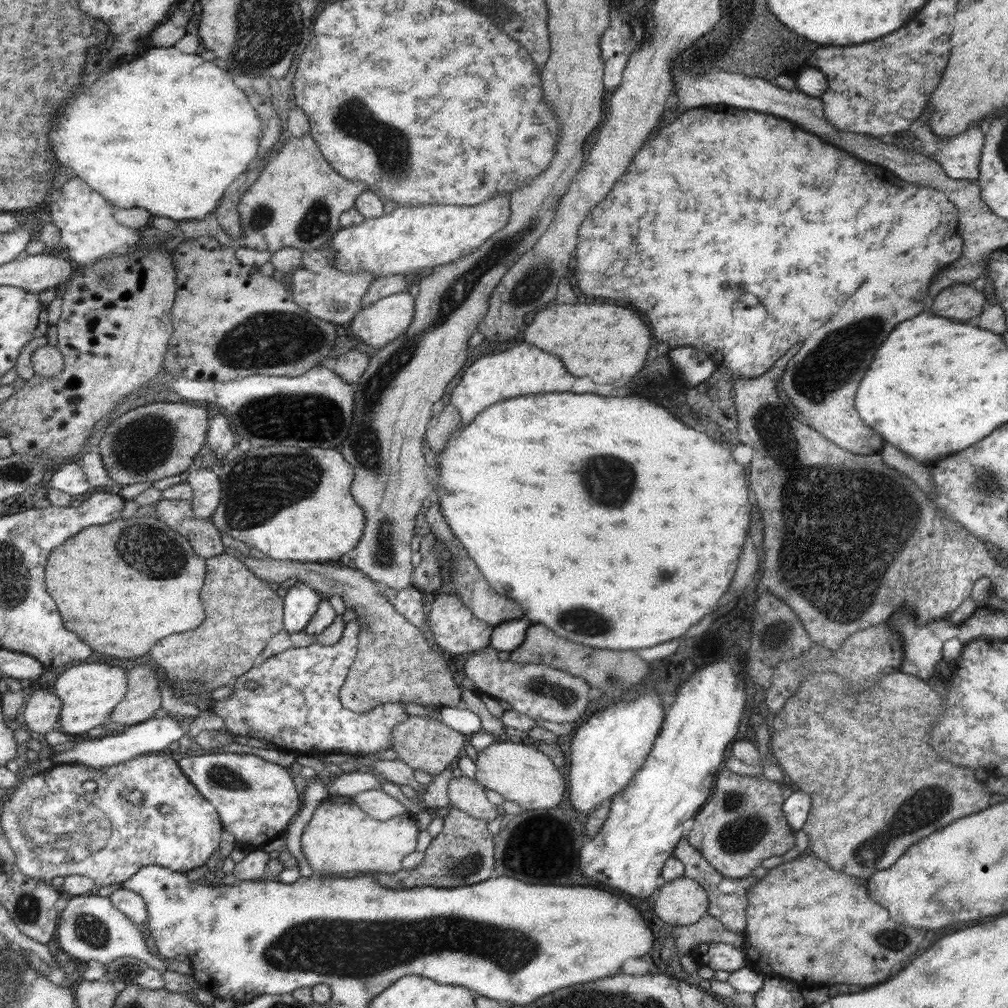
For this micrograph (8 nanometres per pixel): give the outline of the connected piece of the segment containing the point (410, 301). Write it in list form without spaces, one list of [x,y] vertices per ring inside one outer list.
[[[402,291],[361,308],[351,319],[351,329],[366,344],[381,349],[404,335],[414,316],[414,297]]]

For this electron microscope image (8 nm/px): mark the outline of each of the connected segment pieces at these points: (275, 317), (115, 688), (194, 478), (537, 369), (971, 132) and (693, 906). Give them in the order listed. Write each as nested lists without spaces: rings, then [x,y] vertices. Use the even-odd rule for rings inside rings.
[[[202,236],[196,238],[192,242],[184,242],[174,250],[172,256],[175,270],[177,270],[176,279],[176,298],[175,304],[171,309],[171,318],[174,322],[174,336],[171,337],[170,348],[168,349],[168,361],[164,361],[164,367],[168,369],[168,377],[184,377],[196,380],[211,380],[218,382],[228,382],[240,377],[252,375],[264,375],[283,377],[284,375],[294,378],[294,376],[302,376],[306,374],[310,368],[314,368],[316,364],[320,364],[320,360],[324,360],[336,342],[336,324],[327,320],[316,318],[315,315],[299,306],[294,299],[294,292],[289,289],[286,284],[275,280],[273,276],[263,276],[256,267],[244,266],[236,257],[237,250],[229,245],[222,245],[216,238],[212,236]]]
[[[82,664],[72,666],[57,680],[56,692],[63,698],[61,726],[66,734],[86,734],[98,726],[110,722],[116,707],[127,695],[126,669],[108,664]]]
[[[200,467],[200,470],[188,471],[185,482],[194,490],[194,496],[190,500],[194,516],[211,521],[222,496],[219,476],[210,468]]]
[[[522,341],[506,351],[476,359],[452,390],[450,403],[460,412],[461,426],[468,426],[484,408],[498,401],[528,394],[568,392],[572,384],[574,376],[564,368],[558,356]]]
[[[972,126],[968,131],[950,138],[935,135],[935,140],[937,149],[932,159],[940,164],[950,178],[977,180],[985,144],[985,135],[980,126]]]
[[[686,876],[665,883],[656,890],[654,899],[655,913],[672,926],[696,924],[708,913],[707,892]]]

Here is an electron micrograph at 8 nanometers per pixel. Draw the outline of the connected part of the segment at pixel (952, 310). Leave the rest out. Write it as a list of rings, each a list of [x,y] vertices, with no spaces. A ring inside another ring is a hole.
[[[956,284],[942,290],[936,296],[932,304],[932,314],[940,314],[942,318],[956,318],[960,322],[966,322],[974,316],[980,316],[984,302],[986,302],[984,292],[974,290],[971,284]]]

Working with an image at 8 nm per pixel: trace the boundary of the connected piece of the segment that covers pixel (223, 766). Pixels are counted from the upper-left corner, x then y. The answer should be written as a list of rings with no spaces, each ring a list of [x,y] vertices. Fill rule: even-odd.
[[[213,752],[205,756],[180,756],[178,764],[185,775],[199,789],[216,810],[220,810],[220,818],[223,819],[224,830],[234,836],[236,842],[250,843],[262,846],[280,836],[280,832],[286,830],[292,816],[300,810],[300,796],[294,786],[294,780],[290,774],[278,764],[270,764],[254,754],[238,754],[236,752]]]

